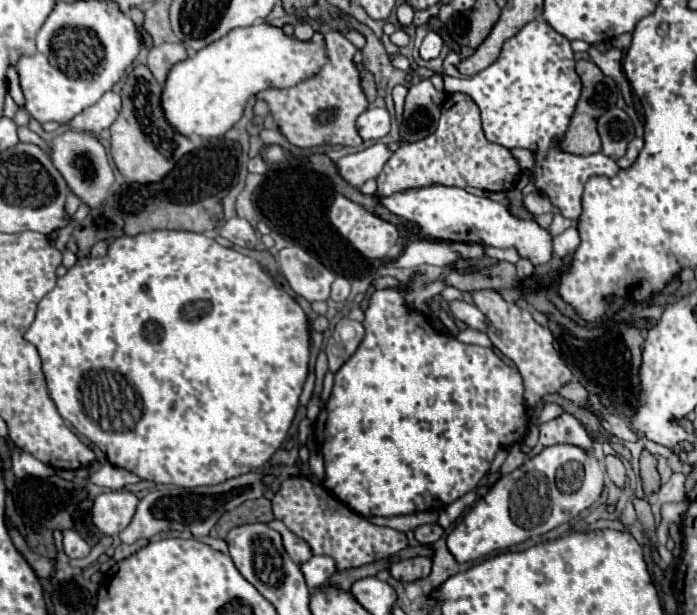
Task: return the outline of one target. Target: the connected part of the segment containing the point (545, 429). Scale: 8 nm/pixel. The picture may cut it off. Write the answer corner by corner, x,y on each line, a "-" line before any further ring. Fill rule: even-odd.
562,413
560,417
540,425
540,439
538,439
538,445
532,449
532,455
538,455
544,447
550,447
556,443
572,443
592,453
590,435
582,427
582,423
570,413

